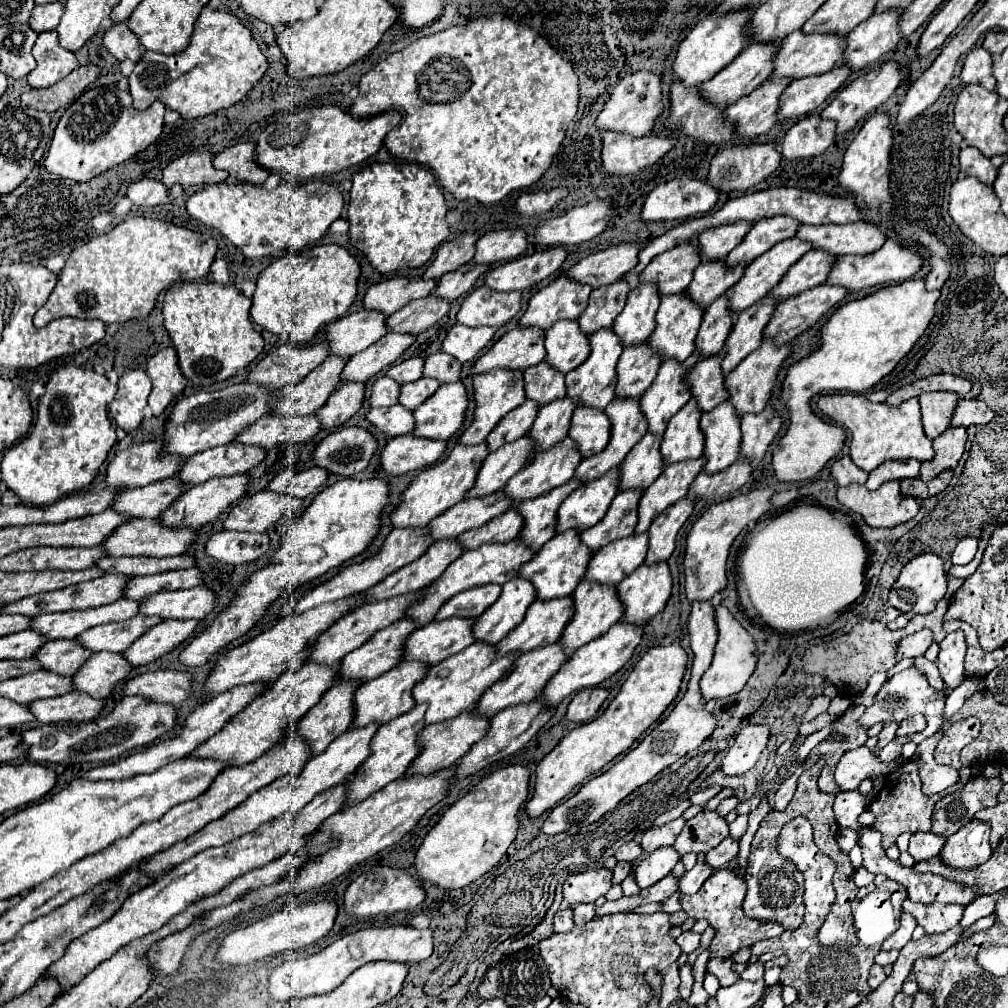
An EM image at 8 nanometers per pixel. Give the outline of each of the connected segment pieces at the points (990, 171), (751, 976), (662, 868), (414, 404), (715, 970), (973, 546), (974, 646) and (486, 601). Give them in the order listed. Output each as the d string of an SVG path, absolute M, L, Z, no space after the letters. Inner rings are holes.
M975 147L961 149L959 163L961 163L961 171L965 175L973 175L981 183L987 183L989 185L989 183L993 183L997 179L997 169L993 167L991 159L985 157L985 155L981 155L981 153L977 153ZM989 175L991 175L991 179L989 179Z
M755 961L755 963L749 963L745 967L745 971L739 973L739 977L749 979L749 981L757 981L757 979L763 979L763 971L765 971L765 965L761 961Z
M661 847L659 851L649 853L643 861L637 863L635 883L641 889L655 885L657 881L661 881L663 877L667 877L673 871L677 861L679 861L679 855L677 851L673 851L673 847Z
M421 377L419 381L413 383L405 383L401 385L401 395L399 395L399 403L407 409L417 409L425 399L429 399L441 383L437 383L437 379L429 379L429 377Z
M730 958L723 959L722 961L717 961L717 966L706 966L706 971L718 978L721 987L729 987L729 985L739 981L737 973L731 971L732 964L733 962Z
M965 537L957 543L953 555L951 555L951 563L953 565L967 565L977 553L977 539L973 537Z
M949 621L949 631L963 631L967 635L967 669L969 671L991 671L1005 659L1003 649L995 649L991 653L985 653L977 641L977 631L963 621Z
M475 587L475 591L461 591L461 595L453 595L441 611L437 611L435 619L443 621L447 617L479 617L487 607L491 607L501 595L501 587Z

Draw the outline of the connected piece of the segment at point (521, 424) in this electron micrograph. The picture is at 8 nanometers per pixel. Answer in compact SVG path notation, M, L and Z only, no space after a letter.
M527 399L523 405L519 405L517 409L509 411L499 421L499 425L489 433L489 437L487 437L489 451L495 451L497 447L501 447L505 443L511 443L511 441L527 435L529 427L533 427L537 411L539 411L539 405L533 403L533 399Z

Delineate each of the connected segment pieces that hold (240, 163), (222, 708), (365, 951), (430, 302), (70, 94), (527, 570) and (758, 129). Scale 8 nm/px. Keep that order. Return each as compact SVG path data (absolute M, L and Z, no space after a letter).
M251 141L237 143L219 155L215 155L213 165L217 169L225 169L233 173L239 181L253 183L253 185L263 185L265 179L269 177L269 171L265 171L257 159L255 159L255 145Z
M247 683L245 687L233 687L231 691L225 691L209 701L205 701L203 705L199 705L185 721L185 727L179 735L171 737L171 739L163 739L159 743L155 743L153 747L147 747L145 751L139 751L139 753L133 753L129 757L123 757L119 759L117 763L109 763L109 765L103 765L103 767L95 767L91 771L87 771L83 777L85 779L93 779L93 781L99 781L99 779L127 779L127 777L135 777L135 775L141 775L141 773L153 773L157 767L163 767L171 761L177 761L181 757L187 757L191 755L201 743L205 743L205 739L209 739L211 735L217 735L217 731L221 731L221 727L225 727L225 723L229 723L229 719L233 719L233 715L237 715L237 711L245 709L255 697L259 697L261 693L265 693L269 689L269 683Z
M387 925L387 927L369 927L361 929L351 935L343 935L341 939L333 941L323 951L303 957L303 959L289 959L279 965L269 975L269 993L277 1001L299 1001L303 997L329 993L339 987L357 967L369 961L399 961L399 963L419 963L425 961L433 953L431 945L431 929L415 929L405 925Z
M429 295L417 301L407 303L387 319L389 331L395 333L413 333L419 335L433 323L437 323L449 311L449 301Z
M93 63L77 67L65 79L57 81L47 89L31 89L21 95L21 105L31 109L41 109L45 113L53 113L65 105L71 105L95 79L99 77L99 67Z
M565 531L565 535L555 535L551 541L547 541L541 551L521 567L519 577L535 585L539 599L565 597L571 595L579 585L581 575L585 575L585 563L589 563L591 555L593 551L589 551L589 547L581 547L581 537L577 531Z
M781 79L781 83L763 83L727 109L727 117L737 123L737 135L741 139L765 135L777 123L779 97L789 83L791 79Z

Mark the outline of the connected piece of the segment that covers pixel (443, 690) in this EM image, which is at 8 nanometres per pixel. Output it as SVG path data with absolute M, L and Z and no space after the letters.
M475 641L467 649L433 665L427 677L421 683L417 683L413 689L415 701L429 705L425 713L425 723L427 725L439 723L459 715L461 711L473 709L473 703L477 703L477 695L481 695L481 691L485 691L489 683L495 683L497 679L501 679L501 675L513 665L513 661L515 661L515 655L497 655L495 645L485 641Z

